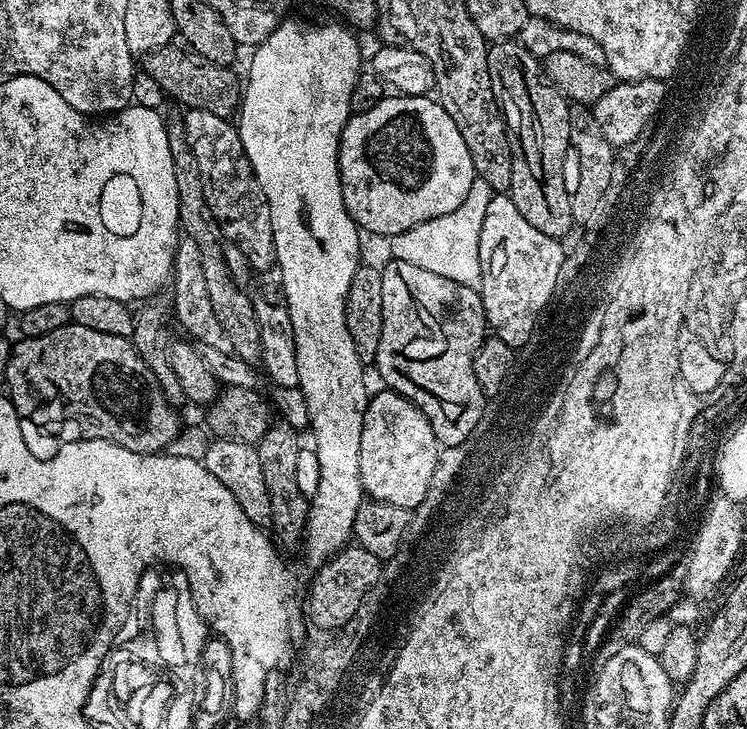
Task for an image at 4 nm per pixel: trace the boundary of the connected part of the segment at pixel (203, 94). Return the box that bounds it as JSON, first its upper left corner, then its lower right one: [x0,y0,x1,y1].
[146,42,242,118]

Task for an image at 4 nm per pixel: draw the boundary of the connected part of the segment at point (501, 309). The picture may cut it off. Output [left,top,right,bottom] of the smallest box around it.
[478,195,562,346]

